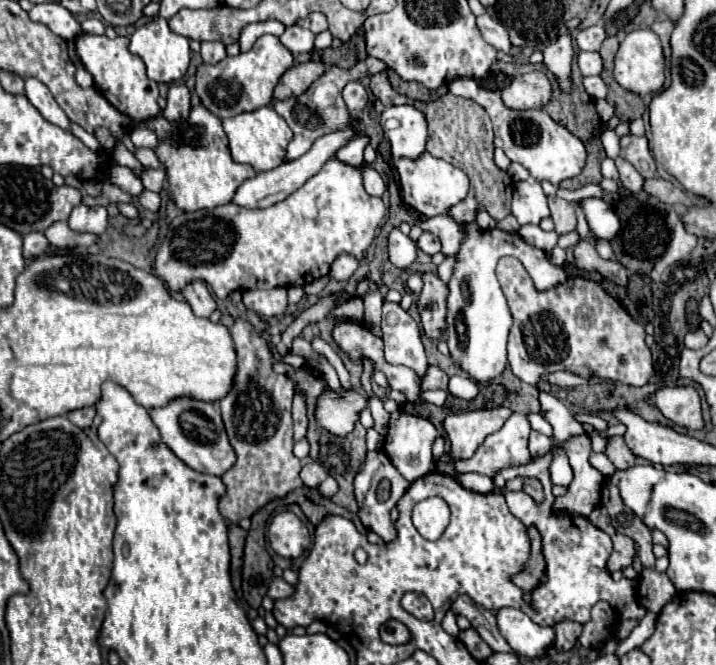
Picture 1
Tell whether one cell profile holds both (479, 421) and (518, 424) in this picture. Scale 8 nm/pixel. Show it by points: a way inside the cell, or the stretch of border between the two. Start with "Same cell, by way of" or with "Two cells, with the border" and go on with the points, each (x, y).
Two cells, with the border (464, 458), (472, 457), (478, 446), (486, 439), (486, 436), (500, 430), (506, 423), (506, 420), (513, 416), (513, 413)

